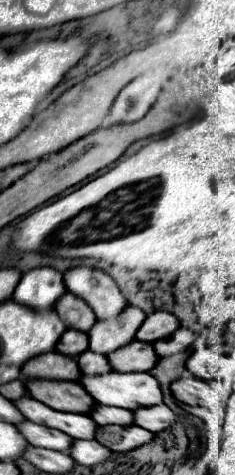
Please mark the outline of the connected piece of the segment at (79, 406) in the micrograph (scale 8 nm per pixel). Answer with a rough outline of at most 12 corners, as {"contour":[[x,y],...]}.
{"contour":[[26,380],[32,398],[60,412],[90,414],[80,382]]}

